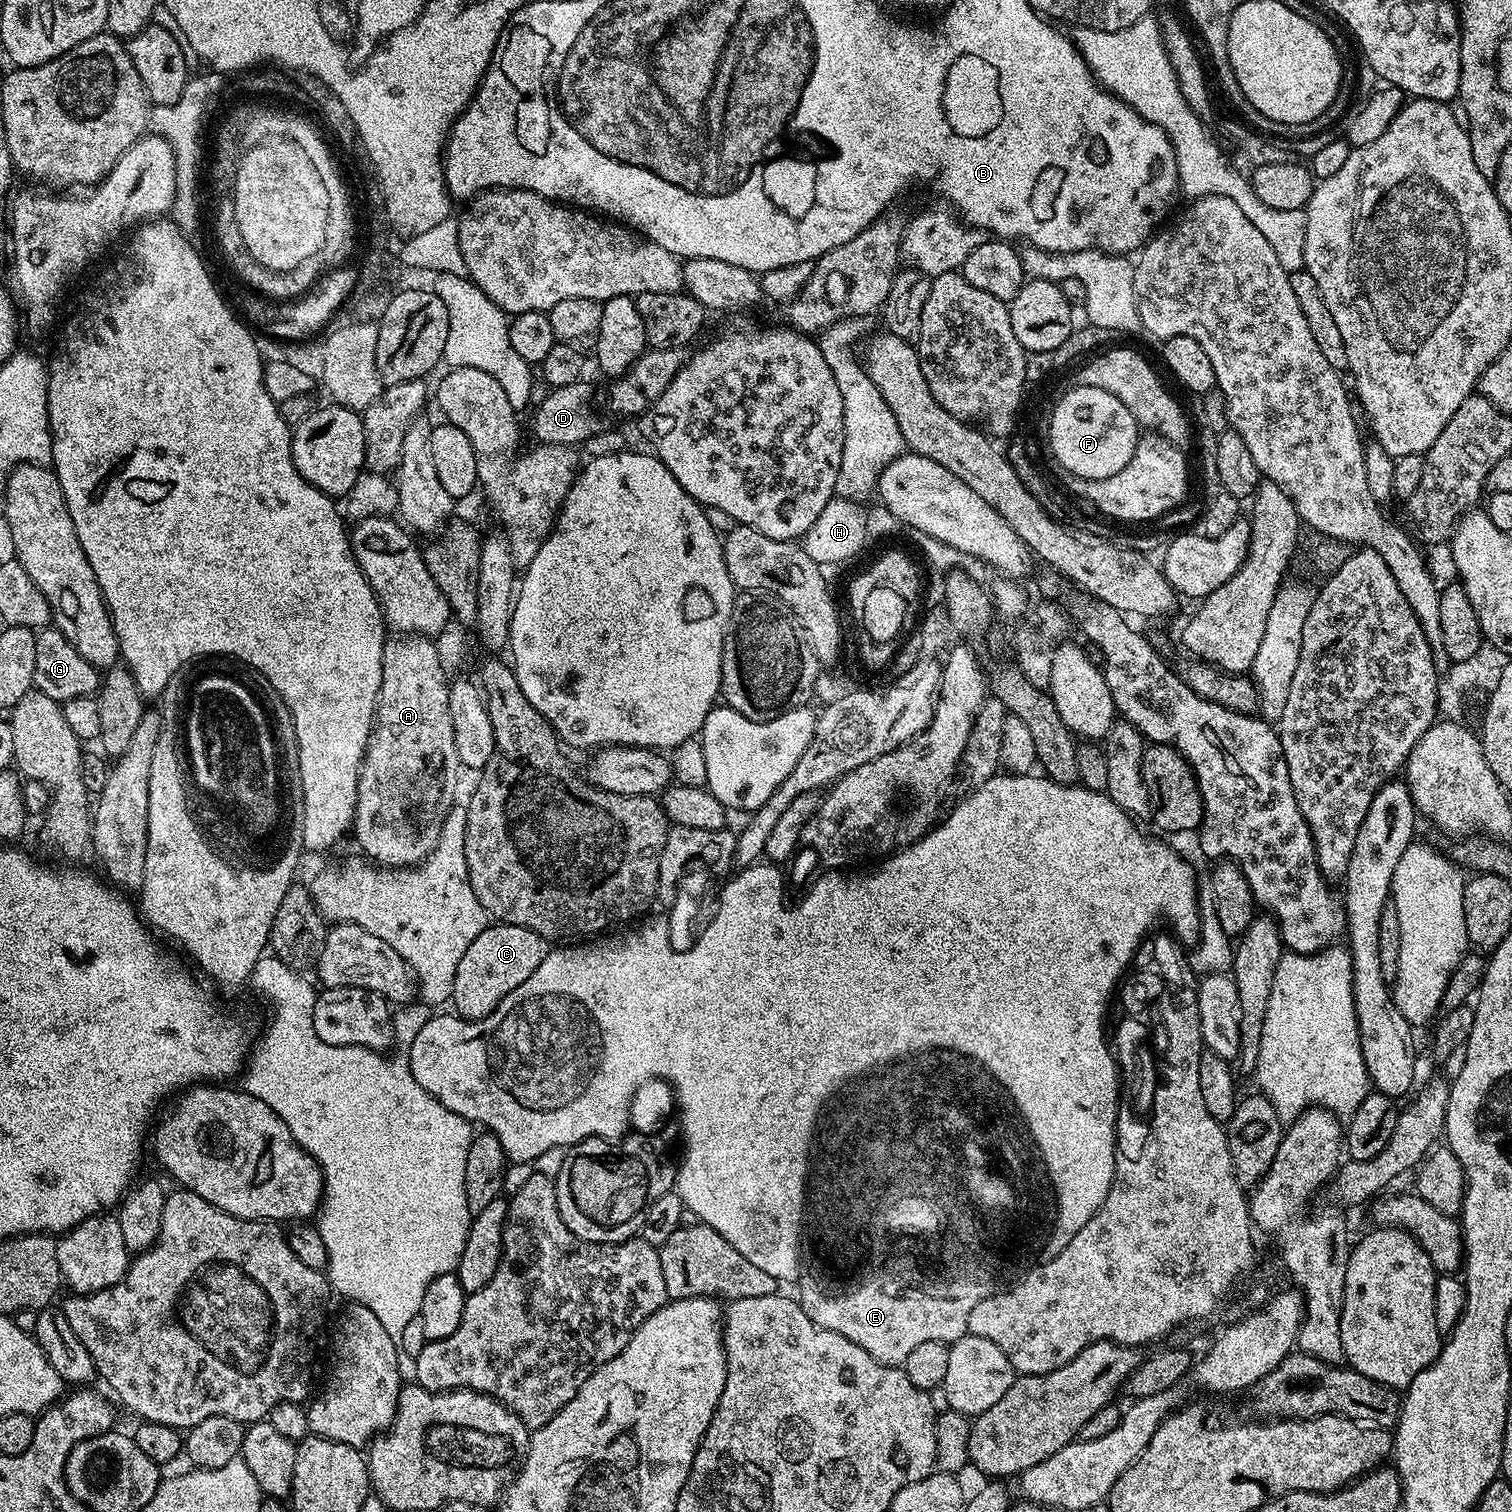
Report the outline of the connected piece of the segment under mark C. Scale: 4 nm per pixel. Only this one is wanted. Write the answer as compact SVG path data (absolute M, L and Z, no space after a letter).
M499 922L486 927L470 943L454 974L450 1004L456 1007L453 1008L455 1015L461 1020L480 1020L489 1016L508 992L522 986L522 982L538 970L549 950L549 941L529 928Z

